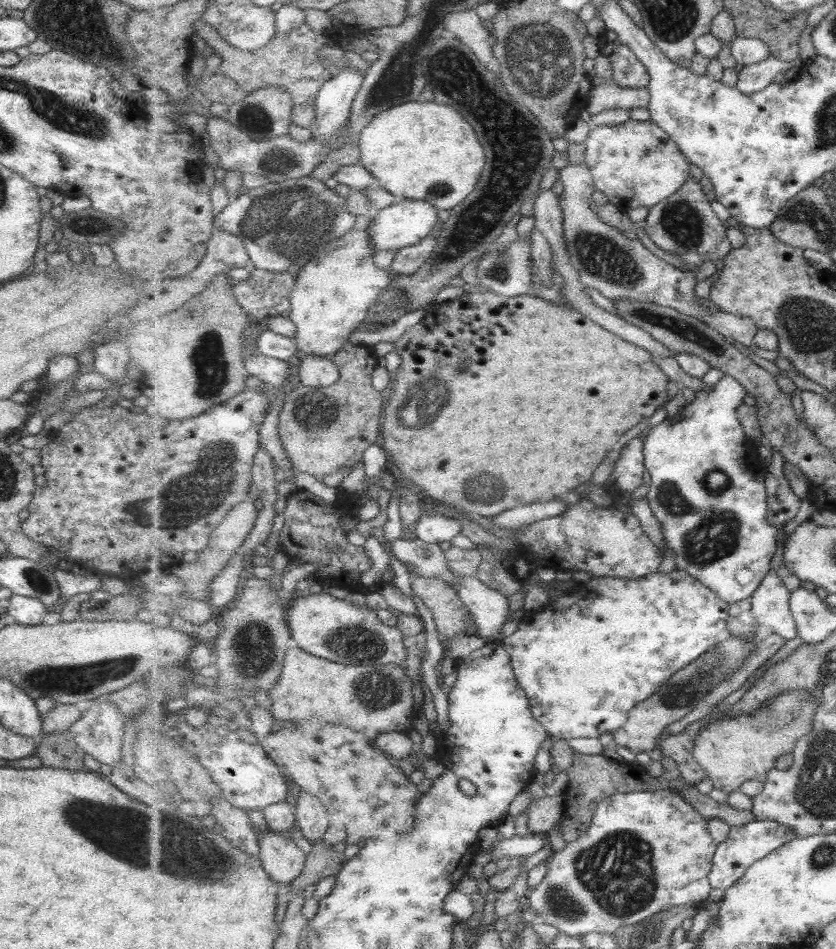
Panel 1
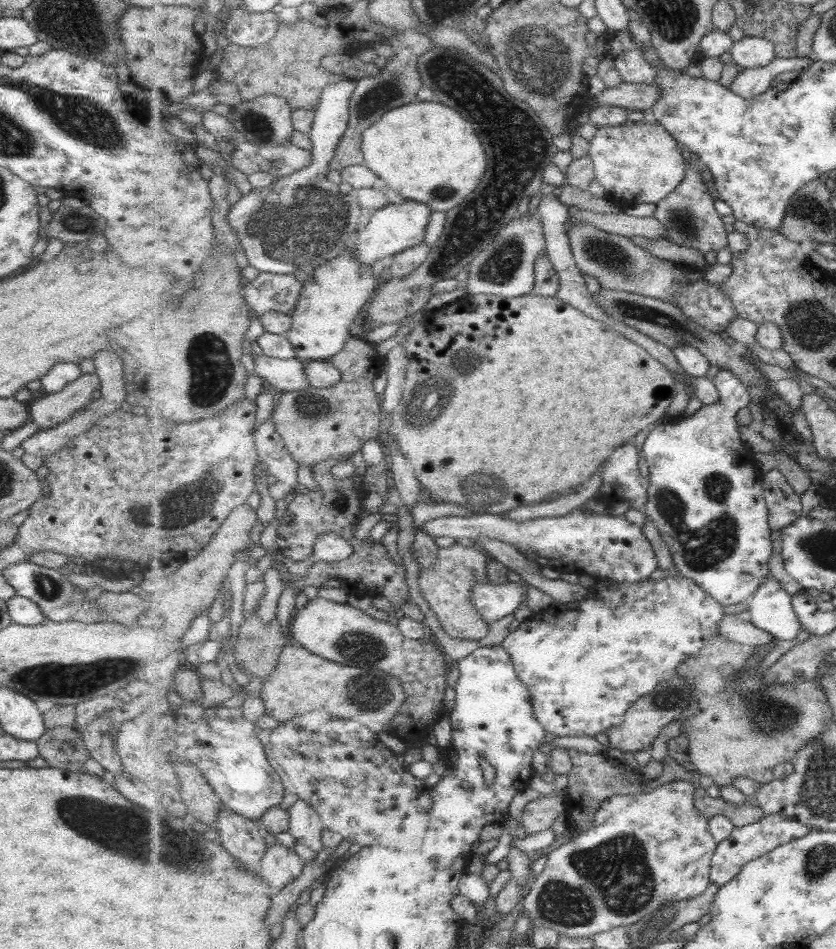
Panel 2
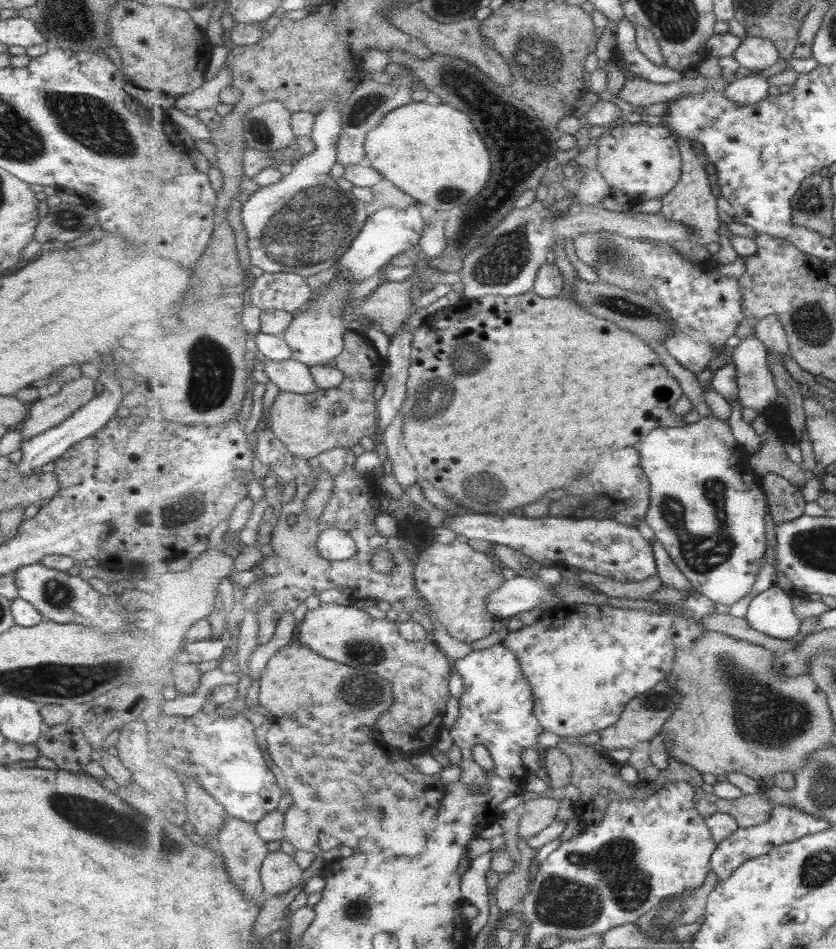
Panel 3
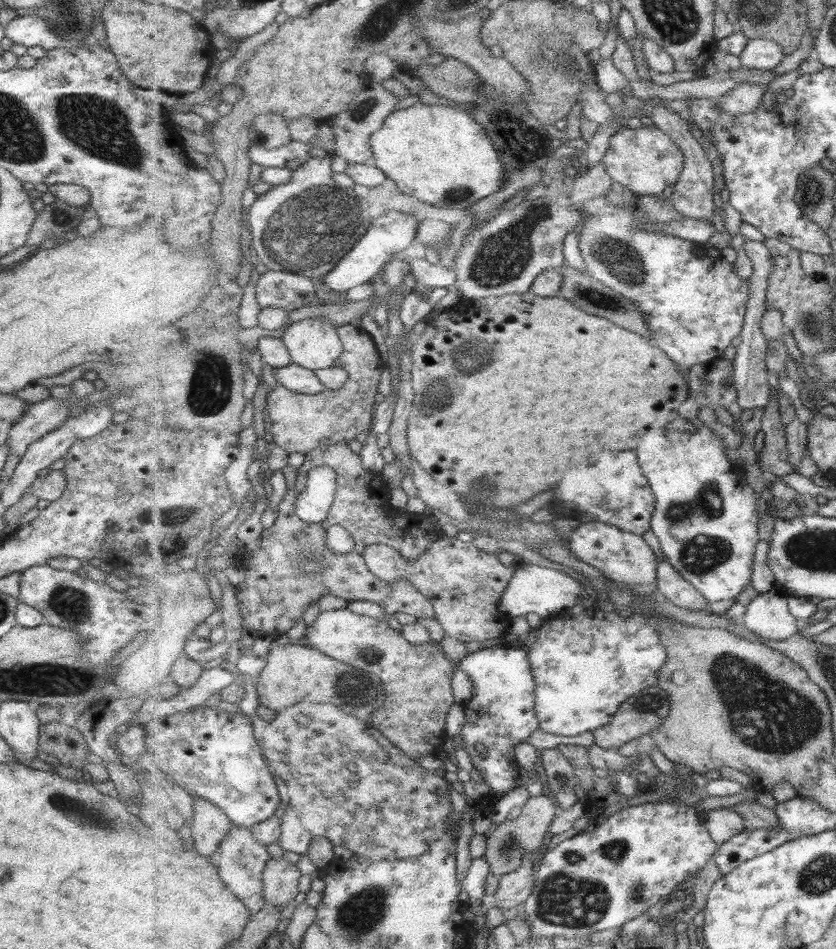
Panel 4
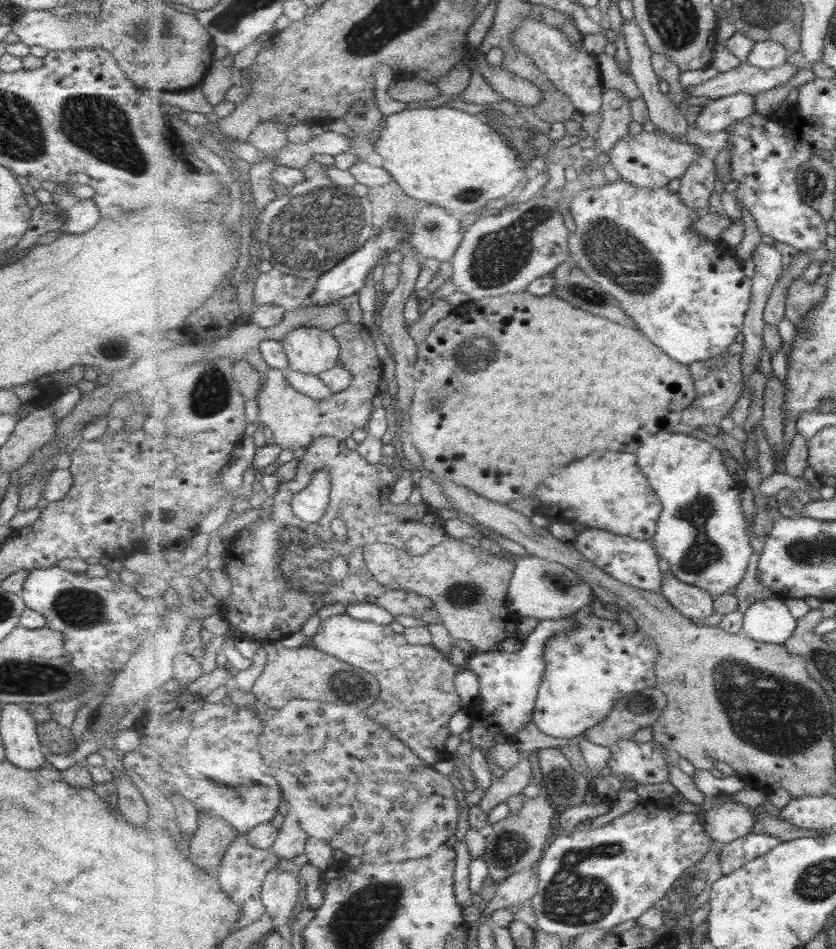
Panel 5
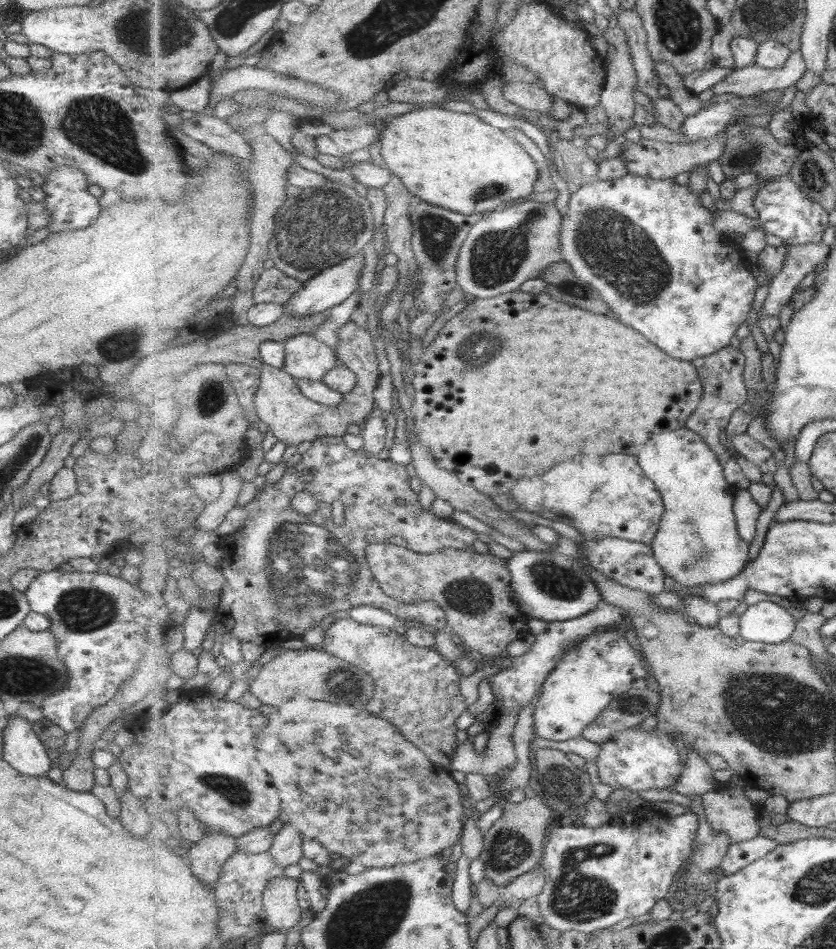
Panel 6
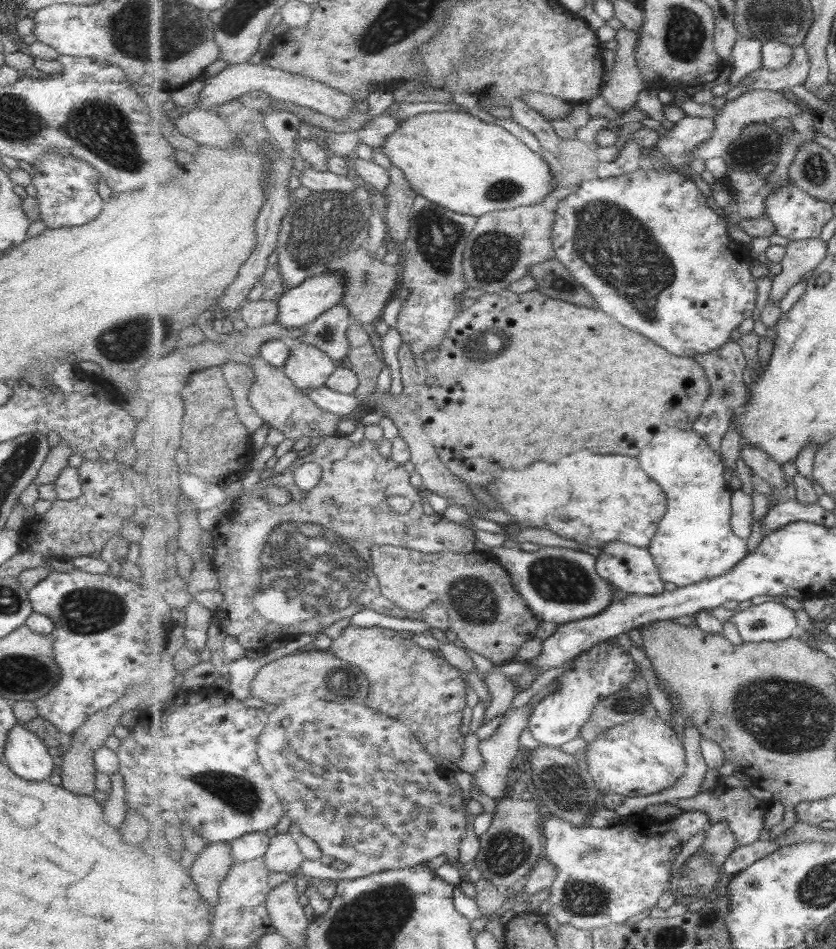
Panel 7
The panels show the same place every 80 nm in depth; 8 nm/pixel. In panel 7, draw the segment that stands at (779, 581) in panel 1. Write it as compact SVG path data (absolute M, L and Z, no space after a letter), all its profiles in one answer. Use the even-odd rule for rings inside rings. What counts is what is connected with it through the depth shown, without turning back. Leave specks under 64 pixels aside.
M778 601L751 605L729 618L737 625L744 642L784 641L800 631L793 610Z

